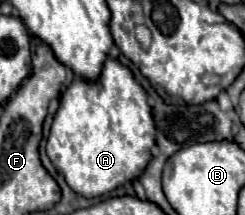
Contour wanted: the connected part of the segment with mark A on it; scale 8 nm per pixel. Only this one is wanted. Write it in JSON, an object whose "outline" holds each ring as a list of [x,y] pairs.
{"outline":[[[107,58],[95,84],[73,78],[63,90],[47,140],[47,156],[73,192],[85,198],[97,198],[125,182],[137,180],[151,160],[153,144],[155,122],[145,90],[123,64]]]}

